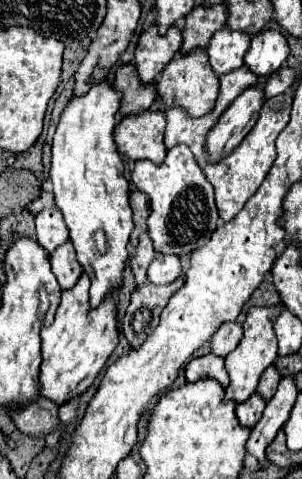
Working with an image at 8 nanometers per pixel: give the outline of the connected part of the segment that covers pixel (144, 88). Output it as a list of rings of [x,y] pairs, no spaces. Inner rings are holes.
[[[123,64],[115,72],[113,86],[123,92],[121,100],[121,114],[135,114],[153,106],[157,96],[155,82],[143,84],[135,64]]]

